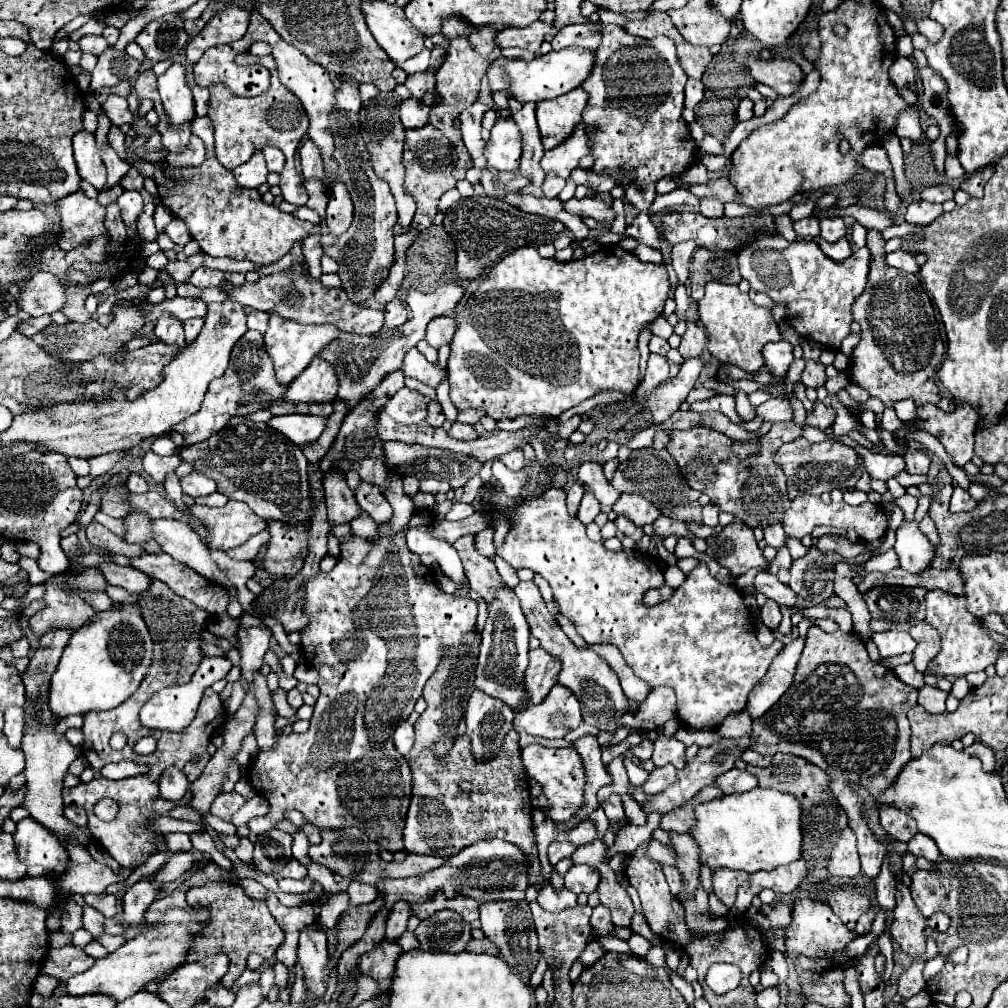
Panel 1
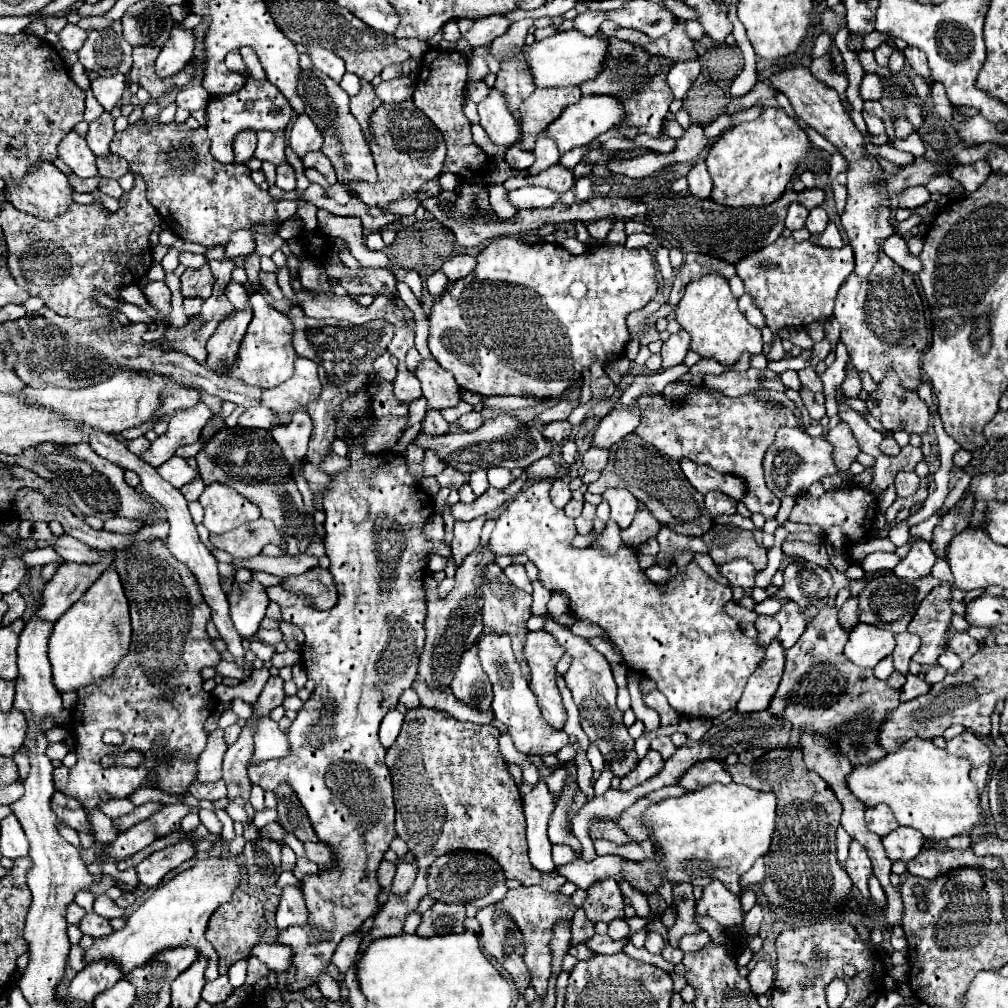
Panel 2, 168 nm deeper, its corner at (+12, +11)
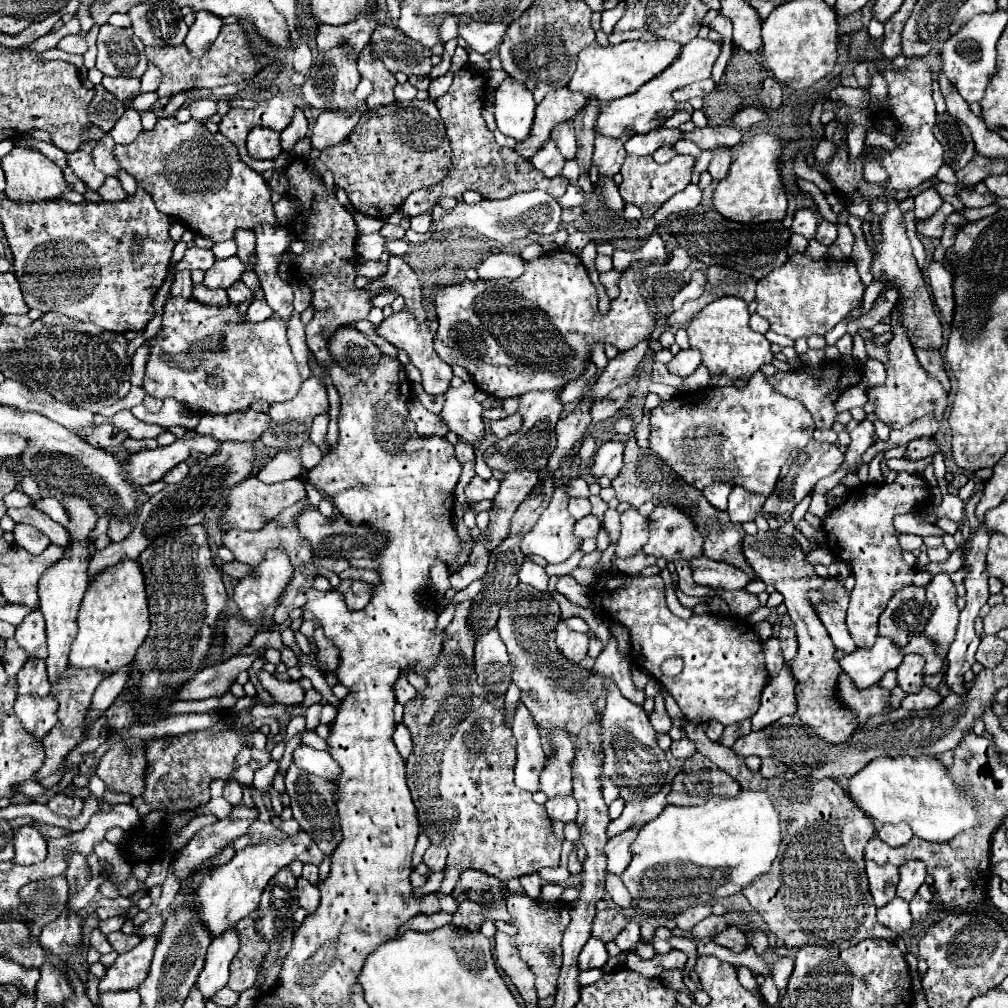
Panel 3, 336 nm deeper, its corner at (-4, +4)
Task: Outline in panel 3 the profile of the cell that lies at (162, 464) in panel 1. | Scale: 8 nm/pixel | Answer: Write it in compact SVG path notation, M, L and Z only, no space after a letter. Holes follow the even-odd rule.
M128 437L128 439L122 443L122 447L124 447L128 453L136 453L136 451L142 451L142 449L156 449L158 443L156 443L156 439L132 439L132 437Z

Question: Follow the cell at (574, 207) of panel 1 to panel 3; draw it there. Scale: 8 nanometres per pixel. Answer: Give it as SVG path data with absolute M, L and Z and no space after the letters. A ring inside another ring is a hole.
M528 191L528 193L514 193L502 201L490 201L482 199L480 203L468 205L460 201L452 211L444 213L440 221L434 221L430 227L430 233L444 231L444 229L456 229L456 227L468 227L476 229L478 235L500 241L500 245L508 247L516 239L528 237L528 233L538 233L538 235L550 235L556 233L562 219L560 219L560 205L554 197L550 197L546 191Z

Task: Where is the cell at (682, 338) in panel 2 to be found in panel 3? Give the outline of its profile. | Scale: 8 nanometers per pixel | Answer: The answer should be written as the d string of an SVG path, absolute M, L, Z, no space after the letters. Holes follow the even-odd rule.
M686 349L680 351L678 355L674 355L674 359L668 363L668 371L680 377L688 377L690 373L694 373L694 369L700 365L702 355L696 349Z

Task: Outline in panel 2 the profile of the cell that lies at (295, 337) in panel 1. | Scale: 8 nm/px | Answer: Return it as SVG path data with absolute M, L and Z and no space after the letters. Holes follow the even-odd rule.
M254 294L254 320L248 326L248 332L240 344L238 350L238 360L232 368L226 370L228 376L244 380L246 384L260 386L260 388L274 388L288 380L294 372L294 358L296 352L292 348L292 334L294 334L294 324L292 318L284 312L278 312L266 300L262 294Z

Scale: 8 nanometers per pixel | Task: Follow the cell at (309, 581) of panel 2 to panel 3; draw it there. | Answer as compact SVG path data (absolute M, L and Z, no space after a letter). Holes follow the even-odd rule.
M346 579L340 583L340 587L336 587L336 591L340 591L346 597L346 605L352 611L364 609L368 605L368 599L372 597L372 585L366 581Z

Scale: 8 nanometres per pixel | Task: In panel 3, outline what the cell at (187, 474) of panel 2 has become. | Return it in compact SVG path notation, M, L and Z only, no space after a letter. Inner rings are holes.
M180 463L178 467L174 467L172 471L168 471L168 473L164 475L164 481L166 481L166 483L180 483L180 481L188 475L188 471L190 471L190 467L188 467L186 463Z

